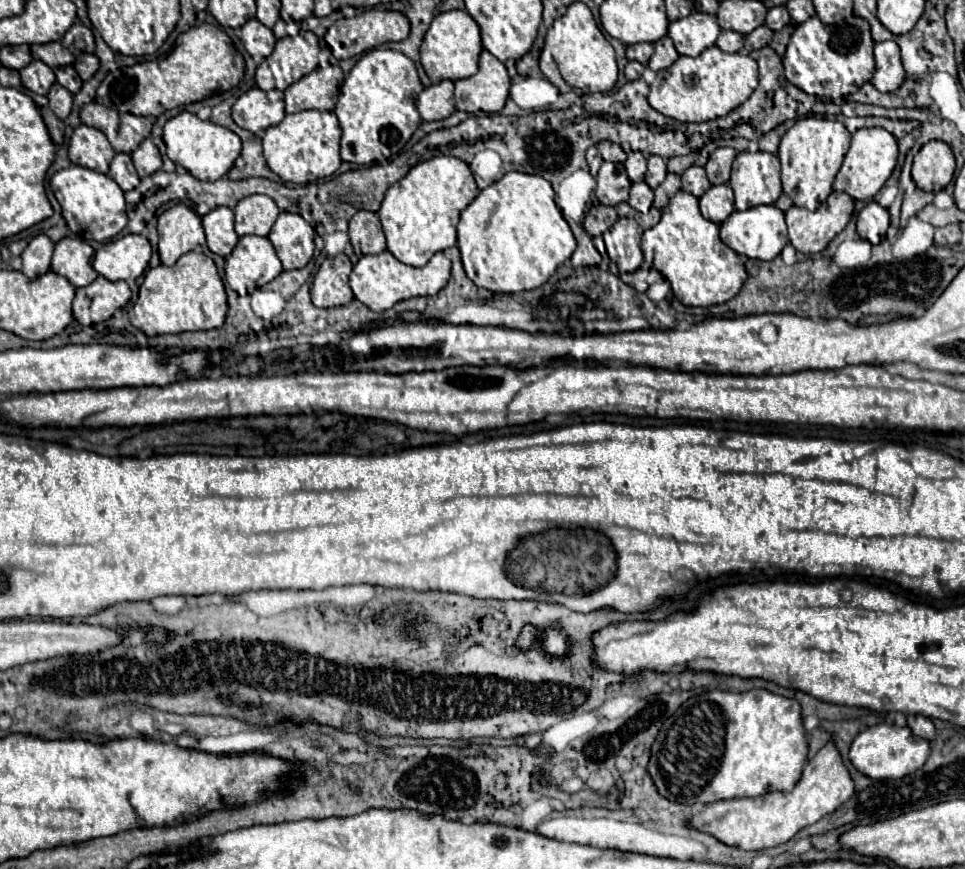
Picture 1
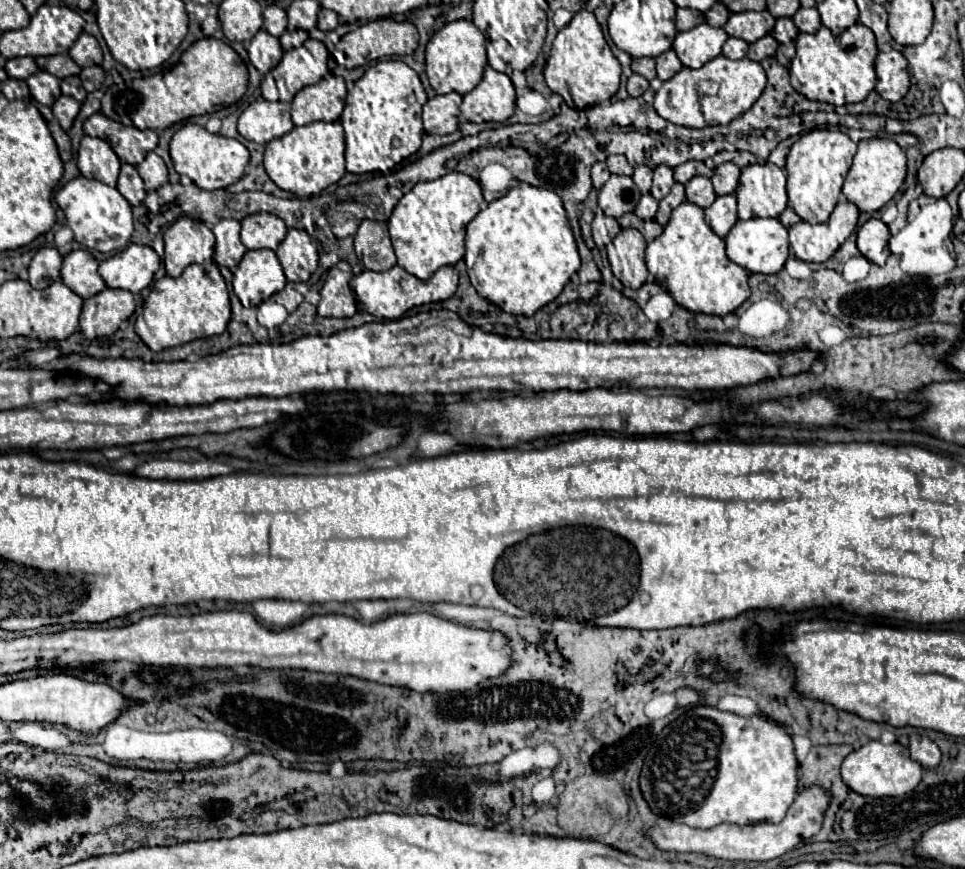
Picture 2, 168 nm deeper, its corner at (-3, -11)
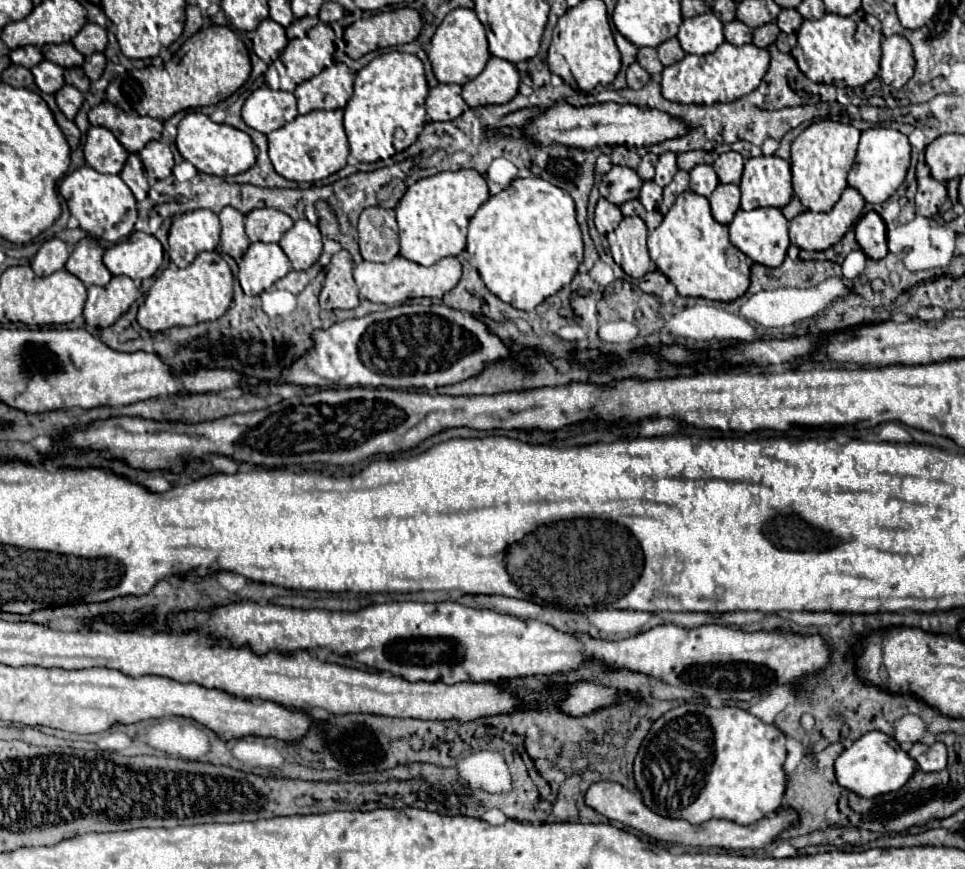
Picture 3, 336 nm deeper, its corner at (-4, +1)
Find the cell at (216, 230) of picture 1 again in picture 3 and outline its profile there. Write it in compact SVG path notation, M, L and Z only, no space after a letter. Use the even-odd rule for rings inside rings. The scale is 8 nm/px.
M226 207L218 213L222 235L220 235L220 249L222 253L238 259L250 245L250 239L244 233L244 215L238 213L234 207Z

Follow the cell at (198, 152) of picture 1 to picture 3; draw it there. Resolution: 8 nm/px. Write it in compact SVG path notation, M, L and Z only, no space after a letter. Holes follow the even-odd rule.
M194 111L188 113L178 123L176 147L188 163L192 163L200 173L208 173L208 175L220 175L220 177L238 175L238 173L244 173L246 169L250 169L256 161L254 143L250 139L250 135L246 135L244 131L230 127L226 123L214 123L214 121L210 121L208 115L194 113Z

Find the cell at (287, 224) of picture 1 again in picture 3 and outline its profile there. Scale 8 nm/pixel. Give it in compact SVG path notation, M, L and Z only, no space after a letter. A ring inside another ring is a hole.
M298 219L280 239L282 251L288 255L292 269L310 269L322 253L322 235L308 219Z

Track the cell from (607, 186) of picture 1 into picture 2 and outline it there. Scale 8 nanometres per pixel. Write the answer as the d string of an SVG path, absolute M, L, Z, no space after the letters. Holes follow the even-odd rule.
M611 175L609 181L599 189L599 207L605 215L619 219L625 213L631 213L639 201L641 193L633 185L631 177Z

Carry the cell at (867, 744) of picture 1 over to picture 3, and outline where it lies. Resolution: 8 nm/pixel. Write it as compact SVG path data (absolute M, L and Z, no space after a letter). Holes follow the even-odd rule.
M870 731L862 735L858 741L854 741L834 763L836 779L842 787L858 793L860 797L876 797L882 793L898 791L914 773L916 761L900 749L898 741L894 737L888 737L886 733Z

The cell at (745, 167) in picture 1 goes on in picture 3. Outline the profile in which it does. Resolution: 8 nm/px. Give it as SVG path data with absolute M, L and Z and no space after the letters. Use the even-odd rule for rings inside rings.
M776 155L752 157L744 163L740 181L742 209L784 207L792 199L790 163Z

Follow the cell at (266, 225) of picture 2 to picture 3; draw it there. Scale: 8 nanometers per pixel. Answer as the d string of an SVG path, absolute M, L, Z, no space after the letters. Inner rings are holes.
M252 209L246 215L246 235L250 237L250 241L278 243L292 225L294 221L278 209Z

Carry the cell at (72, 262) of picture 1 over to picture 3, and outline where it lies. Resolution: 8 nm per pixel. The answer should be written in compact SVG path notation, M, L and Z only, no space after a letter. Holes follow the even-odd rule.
M84 237L76 243L72 255L66 261L66 271L76 275L86 287L90 285L106 285L112 279L112 273L102 263L104 249L98 239Z

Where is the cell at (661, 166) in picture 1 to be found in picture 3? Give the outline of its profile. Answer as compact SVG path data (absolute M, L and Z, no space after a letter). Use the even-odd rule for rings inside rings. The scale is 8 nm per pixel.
M662 153L658 163L656 163L656 177L654 181L660 185L660 187L666 187L672 177L676 175L678 167L676 167L676 155L674 153Z

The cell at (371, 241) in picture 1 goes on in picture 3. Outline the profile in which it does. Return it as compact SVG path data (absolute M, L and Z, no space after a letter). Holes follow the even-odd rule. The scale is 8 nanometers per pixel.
M366 207L358 221L360 253L366 261L388 263L398 255L398 225L394 211L382 207Z

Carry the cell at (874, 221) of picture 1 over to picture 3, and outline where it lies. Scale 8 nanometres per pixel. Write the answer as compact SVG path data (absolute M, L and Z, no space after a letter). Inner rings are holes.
M868 211L854 227L856 241L870 259L882 259L888 253L886 223L876 211Z

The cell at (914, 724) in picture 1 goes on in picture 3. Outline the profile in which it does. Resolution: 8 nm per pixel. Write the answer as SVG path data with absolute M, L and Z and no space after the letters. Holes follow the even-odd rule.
M934 741L932 745L914 743L908 755L918 763L922 771L938 771L946 767L946 745L942 741Z

